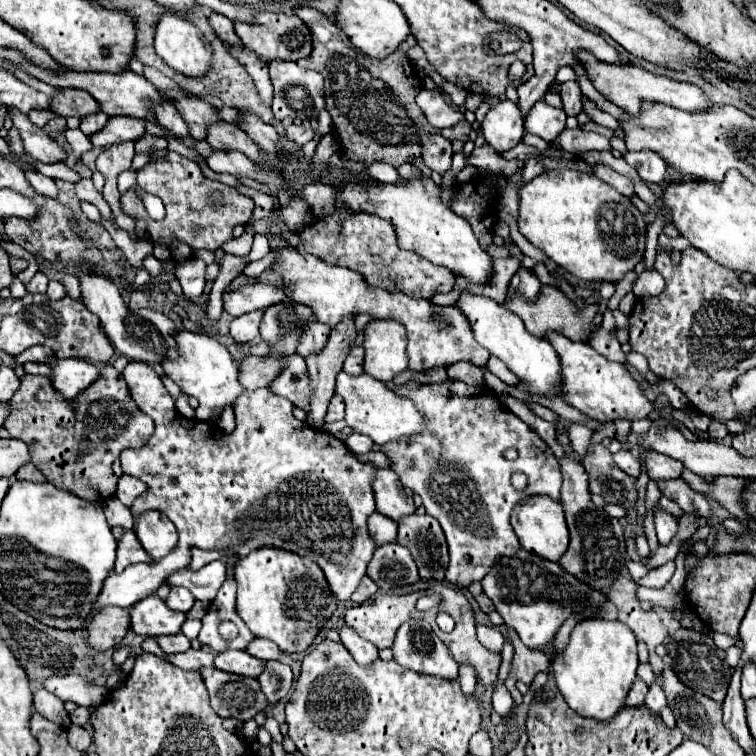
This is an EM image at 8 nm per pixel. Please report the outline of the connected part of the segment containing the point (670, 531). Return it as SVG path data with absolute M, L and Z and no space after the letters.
M658 506L654 508L654 522L656 522L656 534L658 534L658 542L662 546L668 546L670 540L676 536L678 532L678 520L668 514L668 512L662 512Z

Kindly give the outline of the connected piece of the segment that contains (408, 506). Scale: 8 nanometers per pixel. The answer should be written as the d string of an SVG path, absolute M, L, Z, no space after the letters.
M378 470L372 484L374 484L374 496L376 496L376 510L382 516L394 522L400 522L402 518L414 514L416 506L412 498L406 494L404 486L400 484L396 472Z

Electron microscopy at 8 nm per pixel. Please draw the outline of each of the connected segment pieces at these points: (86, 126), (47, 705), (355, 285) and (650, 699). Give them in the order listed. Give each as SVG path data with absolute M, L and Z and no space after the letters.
M96 112L96 114L92 114L92 116L84 116L84 118L80 120L80 130L82 130L86 136L92 136L94 132L100 132L100 130L106 126L108 118L110 118L110 116L106 116L104 112Z
M44 686L34 692L34 710L40 712L50 722L56 722L56 724L60 724L64 728L70 726L70 718L68 718L66 710L64 710L62 700L58 700L54 694L50 694Z
M284 242L272 244L276 252L274 270L282 276L282 280L290 286L290 298L308 304L316 318L330 328L336 328L346 316L368 314L372 320L396 320L408 332L408 368L412 372L424 372L434 366L448 368L456 362L470 362L474 366L484 366L490 354L474 340L470 322L462 316L456 306L438 306L426 298L410 298L400 292L388 292L382 288L374 288L366 282L366 278L344 266L328 266L324 260L316 256L302 256L292 246Z
M654 682L648 690L648 696L646 696L646 706L650 708L650 712L654 714L660 714L660 710L666 706L666 698L664 698L664 692L662 688Z

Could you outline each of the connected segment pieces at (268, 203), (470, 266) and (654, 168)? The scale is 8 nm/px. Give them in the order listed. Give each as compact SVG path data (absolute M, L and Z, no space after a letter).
M241 186L237 188L240 194L251 197L254 200L255 208L249 220L249 223L254 221L254 213L272 213L275 209L274 199L272 196L262 193L254 188Z
M420 176L418 180L402 180L400 184L350 182L338 190L338 208L344 204L348 212L370 212L390 220L400 248L414 251L432 264L468 278L472 284L488 284L492 280L492 256L480 246L470 224L440 202L440 188L430 178Z
M618 137L612 138L610 143L613 149L622 152L624 160L632 168L638 170L642 180L646 180L650 184L666 184L666 164L658 154L654 154L650 150L642 150L642 152L628 151L624 140Z

